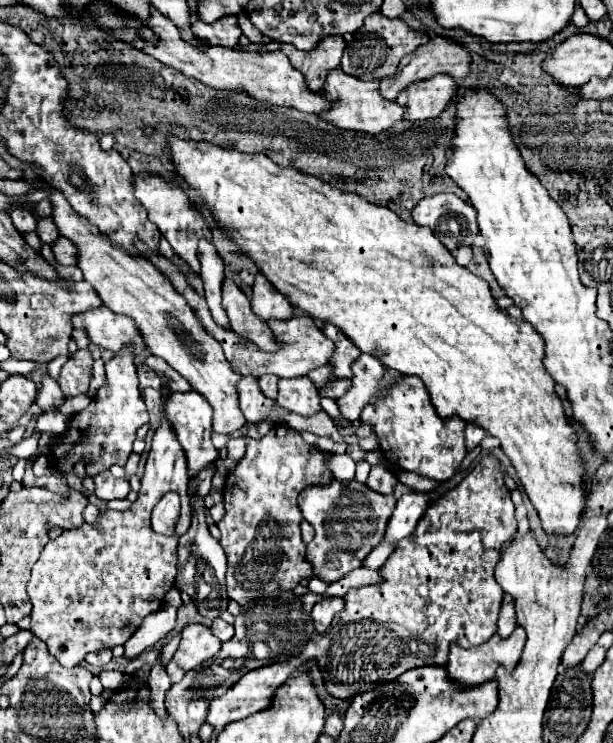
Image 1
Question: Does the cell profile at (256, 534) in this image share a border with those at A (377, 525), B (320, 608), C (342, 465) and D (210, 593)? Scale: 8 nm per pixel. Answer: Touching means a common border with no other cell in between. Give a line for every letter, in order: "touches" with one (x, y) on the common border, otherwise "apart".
A: touches (305, 488)
B: apart
C: touches (329, 468)
D: touches (226, 568)

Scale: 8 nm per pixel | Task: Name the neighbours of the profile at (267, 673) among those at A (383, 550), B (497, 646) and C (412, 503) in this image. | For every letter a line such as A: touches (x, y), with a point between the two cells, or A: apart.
A: touches (388, 556)
B: touches (466, 648)
C: touches (415, 525)

